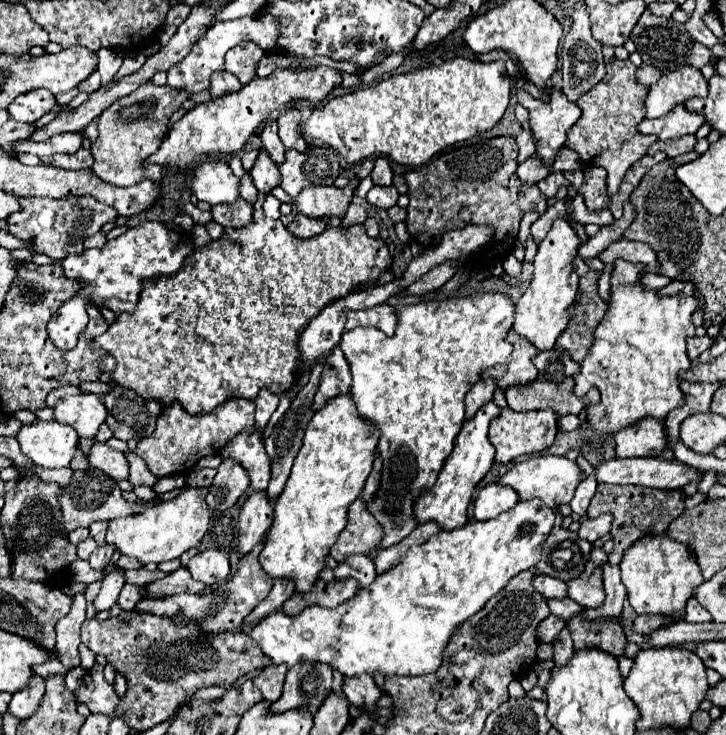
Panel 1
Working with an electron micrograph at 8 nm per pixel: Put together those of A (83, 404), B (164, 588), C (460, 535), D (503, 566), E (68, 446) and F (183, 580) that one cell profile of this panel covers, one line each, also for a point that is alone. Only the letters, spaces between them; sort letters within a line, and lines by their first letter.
A
B F
C D
E

